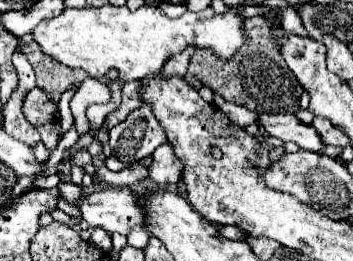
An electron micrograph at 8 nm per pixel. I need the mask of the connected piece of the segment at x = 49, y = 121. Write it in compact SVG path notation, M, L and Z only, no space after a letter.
M34 88L26 96L22 110L24 110L26 120L40 132L42 142L52 152L58 146L58 140L62 138L60 114L58 114L56 104L50 102L50 98L46 98L46 94L42 90Z

